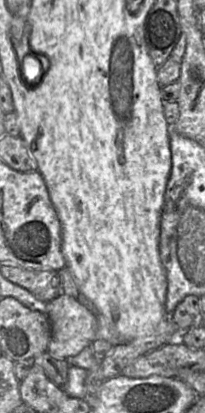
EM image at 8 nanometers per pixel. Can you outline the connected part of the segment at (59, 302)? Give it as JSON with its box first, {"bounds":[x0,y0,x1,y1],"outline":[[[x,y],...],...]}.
{"bounds":[47,295,96,360],"outline":[[[61,295],[47,303],[51,339],[47,352],[66,360],[76,356],[95,340],[96,314],[74,297]]]}

